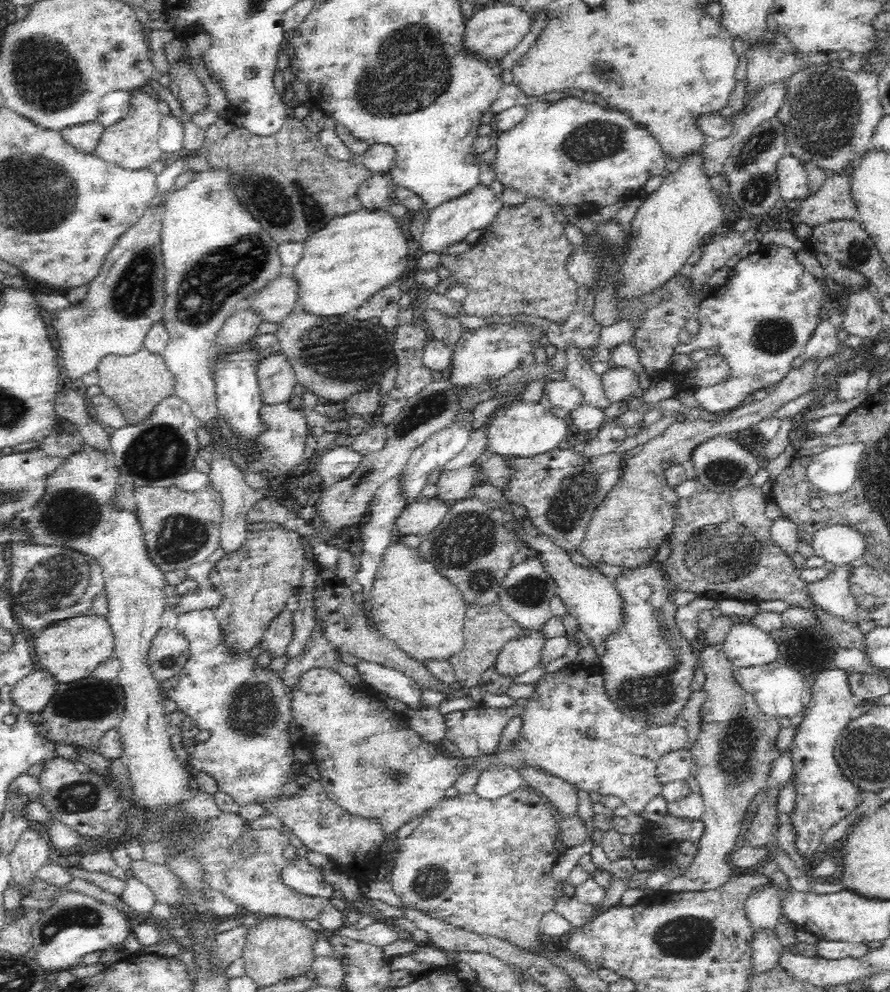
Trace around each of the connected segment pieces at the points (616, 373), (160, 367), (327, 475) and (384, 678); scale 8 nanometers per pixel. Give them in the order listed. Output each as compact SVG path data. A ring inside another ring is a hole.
M618 367L601 377L604 395L610 403L619 403L626 396L639 393L639 377L629 368Z
M144 346L129 356L109 355L102 358L97 372L102 395L114 400L126 421L132 425L143 421L164 398L175 395L174 374L168 369L163 356L153 354Z
M346 445L332 446L320 456L320 465L315 467L316 475L322 478L325 487L348 477L360 463L362 455L350 450Z
M359 659L351 666L362 680L379 690L387 699L402 701L408 707L426 705L421 699L422 690L403 672L387 666Z

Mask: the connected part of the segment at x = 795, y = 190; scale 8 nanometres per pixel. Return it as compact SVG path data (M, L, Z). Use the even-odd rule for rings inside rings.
M792 154L784 156L777 162L775 168L779 197L782 200L798 200L803 201L811 192L806 176L806 169L799 158Z

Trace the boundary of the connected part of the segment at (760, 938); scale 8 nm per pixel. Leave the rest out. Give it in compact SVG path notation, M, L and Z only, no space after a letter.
M760 927L753 935L752 968L763 971L778 964L780 953L786 948L772 927Z

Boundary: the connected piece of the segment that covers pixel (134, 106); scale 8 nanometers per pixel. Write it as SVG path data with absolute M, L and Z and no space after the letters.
M141 89L131 91L129 111L116 125L105 130L94 150L94 155L104 162L126 170L144 170L152 162L159 160L163 156L163 150L156 139L162 116L158 109L159 100L158 97L148 95Z

